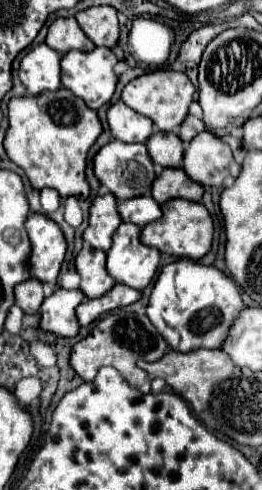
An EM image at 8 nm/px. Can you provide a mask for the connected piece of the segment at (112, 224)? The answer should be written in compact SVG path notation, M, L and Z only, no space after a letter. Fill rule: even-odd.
M111 192L99 194L91 204L89 226L83 234L83 238L93 248L107 252L111 248L111 238L121 222L123 220L117 212L117 198Z

